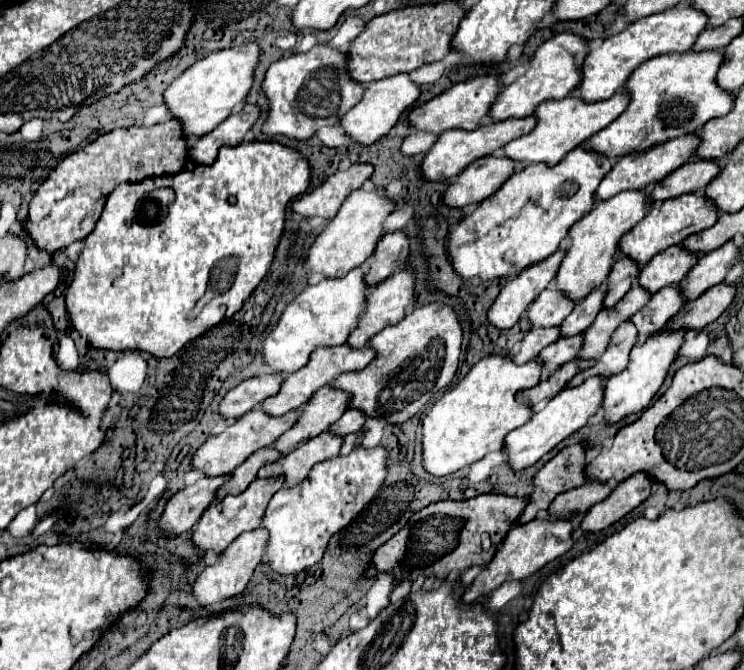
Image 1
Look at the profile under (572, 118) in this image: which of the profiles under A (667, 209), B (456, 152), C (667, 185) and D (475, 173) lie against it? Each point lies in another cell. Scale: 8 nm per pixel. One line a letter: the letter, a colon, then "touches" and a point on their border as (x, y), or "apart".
A: apart
B: touches (521, 135)
C: apart
D: touches (511, 158)

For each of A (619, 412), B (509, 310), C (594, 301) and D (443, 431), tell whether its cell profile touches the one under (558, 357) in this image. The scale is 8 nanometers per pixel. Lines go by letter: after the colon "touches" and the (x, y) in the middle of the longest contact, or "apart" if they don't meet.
A: apart
B: apart
C: touches (572, 335)
D: touches (543, 364)

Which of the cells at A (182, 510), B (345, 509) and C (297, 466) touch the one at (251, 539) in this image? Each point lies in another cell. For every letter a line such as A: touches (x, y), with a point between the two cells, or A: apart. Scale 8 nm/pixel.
A: apart
B: touches (268, 541)
C: apart

